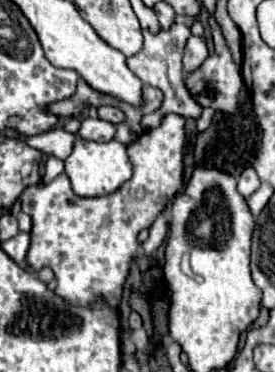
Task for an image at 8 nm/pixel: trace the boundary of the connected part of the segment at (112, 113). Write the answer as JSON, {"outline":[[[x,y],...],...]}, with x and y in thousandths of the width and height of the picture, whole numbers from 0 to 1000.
{"outline":[[[360,288],[360,320],[433,336],[455,325],[455,304],[433,288]]]}

